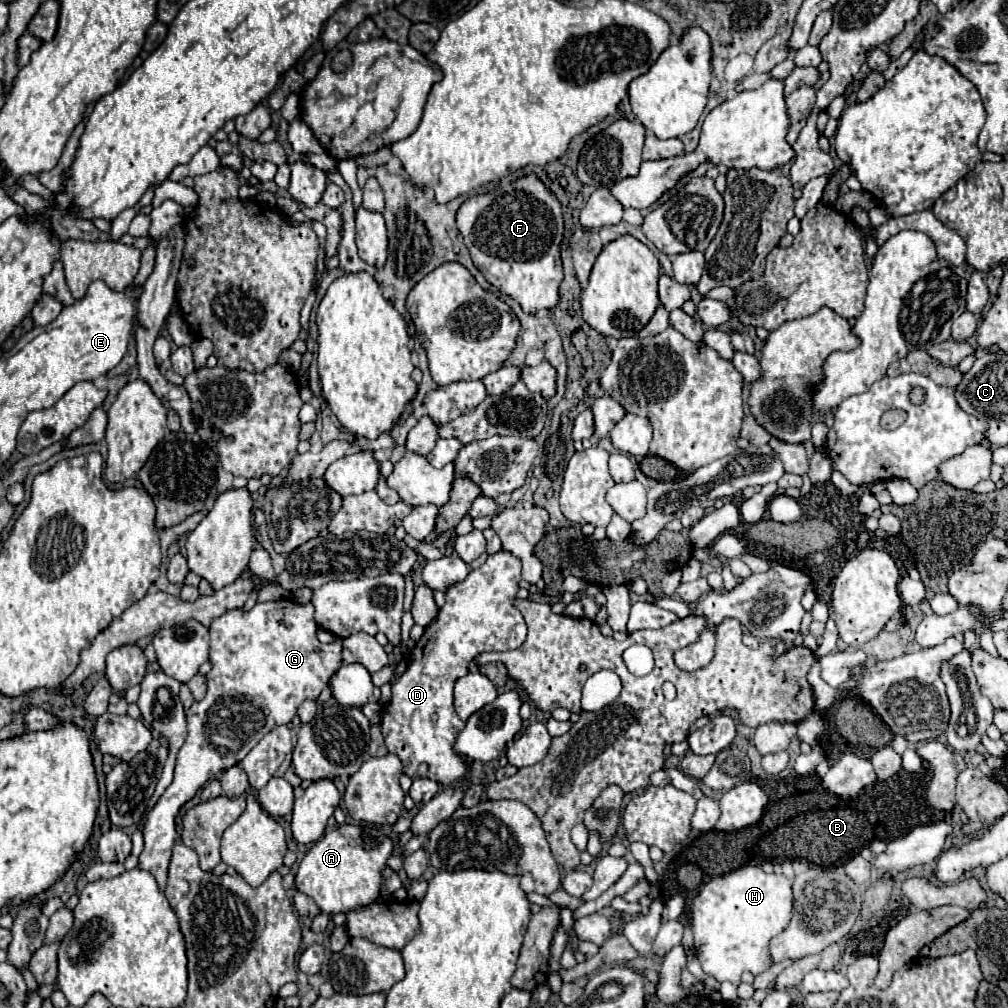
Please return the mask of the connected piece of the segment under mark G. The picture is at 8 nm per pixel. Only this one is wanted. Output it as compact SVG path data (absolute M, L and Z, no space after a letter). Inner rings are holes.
M281 598L277 602L257 602L249 612L243 612L241 608L227 610L223 616L215 618L209 626L211 632L211 656L209 662L213 664L207 678L207 696L199 702L193 702L193 706L187 710L187 740L177 752L175 762L175 778L171 786L161 794L159 802L153 806L153 810L147 814L145 826L143 826L143 840L145 848L139 854L139 868L147 870L155 876L161 890L165 890L167 884L167 866L171 860L171 848L177 838L175 830L175 816L179 808L195 796L195 792L211 778L215 778L225 768L235 766L241 762L247 752L275 726L289 724L293 716L297 714L297 708L303 700L317 700L321 690L327 686L331 674L343 664L341 660L341 640L337 638L331 644L321 644L317 640L317 624L313 618L313 604L299 604L287 598ZM227 706L233 716L223 720L215 712Z

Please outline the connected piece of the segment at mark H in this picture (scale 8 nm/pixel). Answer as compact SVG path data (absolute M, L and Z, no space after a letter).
M743 866L727 876L715 876L701 886L691 904L691 930L695 954L703 970L719 982L741 982L743 972L761 974L771 966L767 944L783 932L791 920L791 880L779 874L765 874L759 866Z

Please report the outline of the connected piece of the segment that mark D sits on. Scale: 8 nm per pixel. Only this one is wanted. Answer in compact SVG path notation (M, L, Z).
M501 550L489 556L483 566L471 570L463 582L453 584L447 590L445 606L439 610L435 620L425 628L421 640L415 644L409 668L393 684L391 704L385 708L381 718L381 732L385 746L389 754L395 754L401 760L403 772L409 778L413 780L429 778L443 786L449 786L453 782L465 780L465 776L469 774L471 760L455 752L455 738L465 728L465 722L455 714L453 708L453 684L459 676L467 674L467 666L477 654L485 650L513 650L523 644L527 636L527 626L521 612L513 606L515 594L519 590L519 580L521 580L521 560L515 554Z

